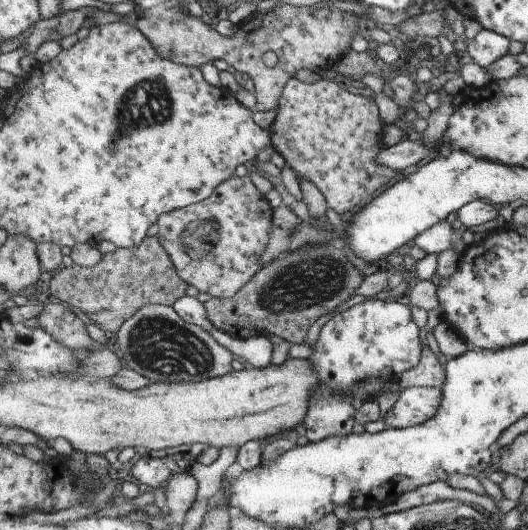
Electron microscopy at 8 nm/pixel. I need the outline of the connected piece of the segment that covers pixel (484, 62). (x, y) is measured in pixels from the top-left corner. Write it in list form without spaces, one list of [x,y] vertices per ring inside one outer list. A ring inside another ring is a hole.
[[[481,28],[471,40],[467,40],[467,54],[474,64],[487,68],[497,58],[508,54],[509,42],[503,36]]]

